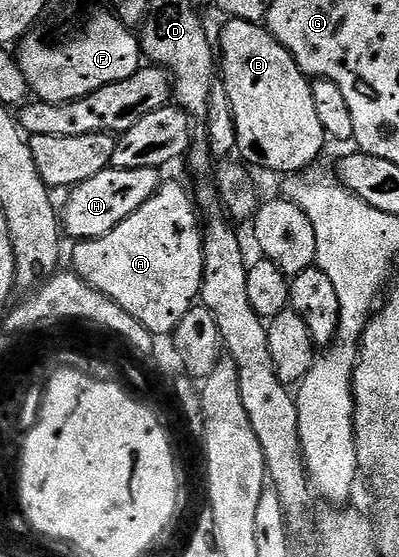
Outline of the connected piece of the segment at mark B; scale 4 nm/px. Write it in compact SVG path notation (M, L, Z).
M231 18L225 22L222 48L220 44L220 82L228 90L228 102L232 102L238 139L237 155L242 155L241 159L247 165L255 164L270 172L304 171L321 154L322 147L328 144L326 131L324 126L320 126L320 118L316 114L316 102L312 102L311 81L269 28L261 23Z

